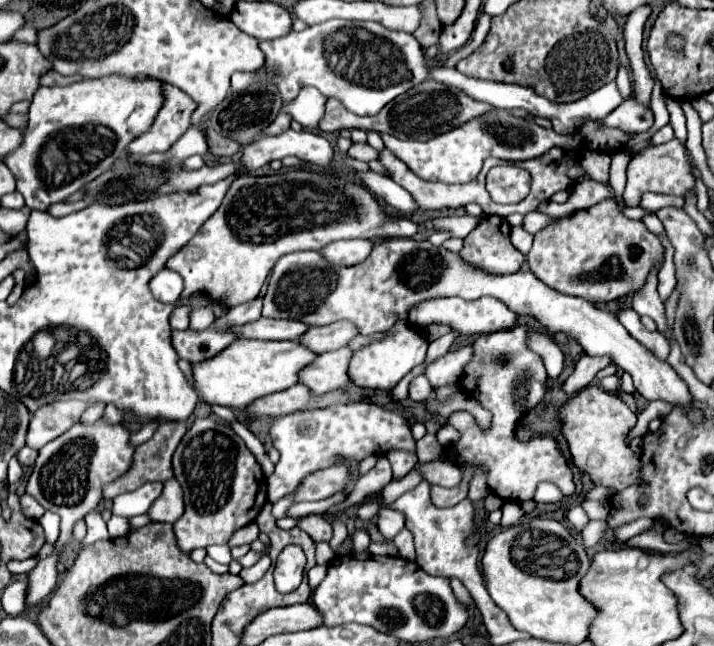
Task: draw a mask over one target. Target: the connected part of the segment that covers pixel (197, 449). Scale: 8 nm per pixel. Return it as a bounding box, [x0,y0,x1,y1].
[174,418,266,552]

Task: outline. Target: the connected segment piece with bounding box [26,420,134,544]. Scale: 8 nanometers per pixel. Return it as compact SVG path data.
M98 420L92 426L74 424L68 432L48 442L38 452L26 494L30 494L44 510L56 512L60 516L60 544L72 536L76 520L98 508L102 502L102 486L116 480L130 468L134 448L128 446L128 438L130 432L122 424Z

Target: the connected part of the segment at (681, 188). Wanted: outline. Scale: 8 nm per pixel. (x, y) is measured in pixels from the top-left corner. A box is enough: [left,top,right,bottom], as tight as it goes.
[624,138,694,206]

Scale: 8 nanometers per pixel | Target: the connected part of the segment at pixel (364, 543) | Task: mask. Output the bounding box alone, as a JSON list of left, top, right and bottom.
[354,530,370,554]

